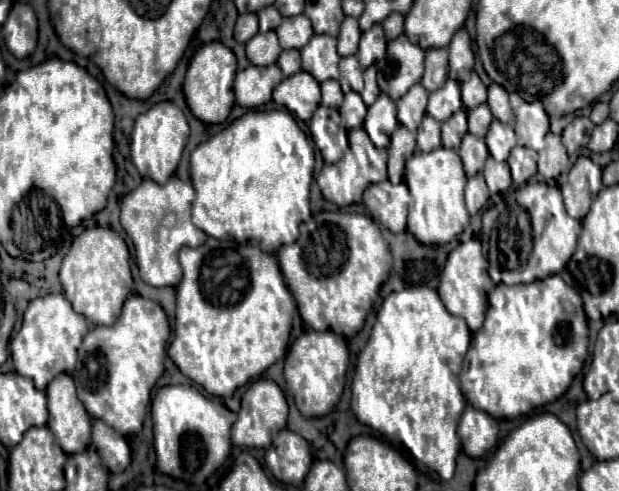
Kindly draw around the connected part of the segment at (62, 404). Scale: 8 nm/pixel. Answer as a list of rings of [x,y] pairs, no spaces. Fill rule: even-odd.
[[[61,373],[47,385],[47,409],[47,427],[53,431],[61,449],[67,455],[85,451],[91,441],[91,417],[81,405],[69,375]]]

